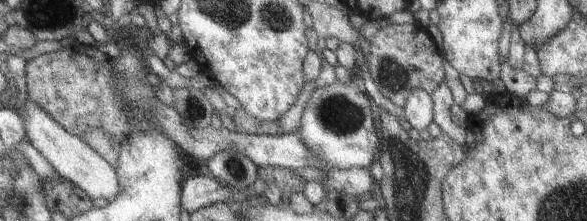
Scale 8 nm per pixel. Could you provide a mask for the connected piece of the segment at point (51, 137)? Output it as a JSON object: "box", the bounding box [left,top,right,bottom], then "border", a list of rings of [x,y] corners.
{"box":[20,99,118,202],"border":[[[28,99],[20,107],[20,119],[24,124],[27,141],[50,163],[52,169],[60,178],[68,180],[74,186],[80,188],[90,197],[90,200],[100,198],[109,202],[117,196],[118,182],[113,166],[106,163],[79,137],[60,127],[58,123],[53,121],[52,117],[48,117],[38,105],[28,101]]]}

